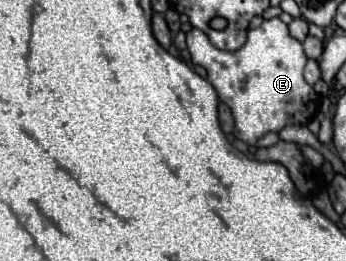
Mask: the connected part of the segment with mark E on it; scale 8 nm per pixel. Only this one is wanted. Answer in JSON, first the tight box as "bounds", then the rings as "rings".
{"bounds":[187,17,317,145],"rings":[[[279,17],[267,19],[261,27],[251,29],[247,43],[237,51],[213,47],[199,29],[187,33],[187,49],[191,61],[207,69],[209,83],[233,113],[235,137],[247,145],[255,145],[269,131],[281,131],[287,123],[301,125],[311,119],[317,105],[317,93],[303,79],[307,57],[303,45],[289,35],[287,25]]]}

